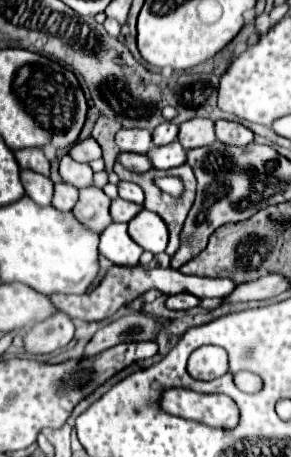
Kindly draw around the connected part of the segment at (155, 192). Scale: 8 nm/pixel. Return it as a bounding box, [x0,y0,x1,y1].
[114,162,196,256]

